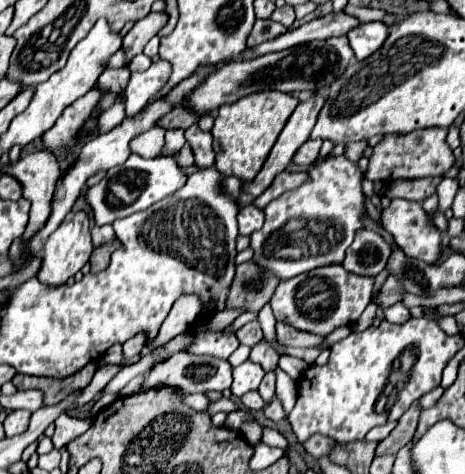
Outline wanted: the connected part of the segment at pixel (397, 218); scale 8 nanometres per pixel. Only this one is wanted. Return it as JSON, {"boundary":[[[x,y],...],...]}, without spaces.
{"boundary":[[[392,199],[382,211],[382,227],[394,237],[404,255],[436,263],[442,255],[442,235],[428,223],[420,203],[406,199]]]}

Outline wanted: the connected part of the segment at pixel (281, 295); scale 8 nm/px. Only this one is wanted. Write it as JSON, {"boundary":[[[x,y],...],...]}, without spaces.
{"boundary":[[[328,265],[314,269],[306,275],[282,281],[274,297],[270,299],[270,307],[274,311],[276,321],[284,321],[286,325],[300,331],[330,335],[334,329],[354,325],[358,321],[358,317],[372,299],[372,289],[374,289],[372,277],[360,277],[348,273],[342,265]]]}

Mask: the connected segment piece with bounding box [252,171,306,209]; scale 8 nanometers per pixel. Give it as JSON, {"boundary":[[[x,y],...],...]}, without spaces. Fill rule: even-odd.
{"boundary":[[[282,171],[272,181],[272,185],[260,197],[256,197],[256,201],[252,201],[252,205],[256,205],[258,209],[264,209],[272,199],[280,197],[286,191],[292,191],[292,189],[300,187],[304,183],[304,179],[306,179],[306,173],[288,173],[288,171]]]}

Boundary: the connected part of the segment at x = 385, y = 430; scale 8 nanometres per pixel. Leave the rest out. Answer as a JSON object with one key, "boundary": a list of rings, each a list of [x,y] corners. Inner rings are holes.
{"boundary":[[[398,421],[387,422],[385,425],[374,427],[365,436],[365,441],[379,441],[386,438],[396,427]]]}

